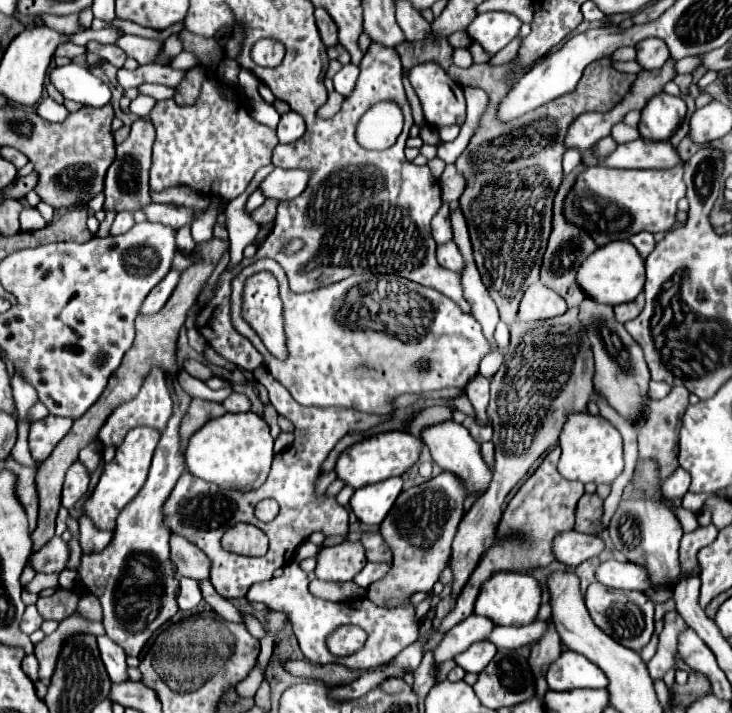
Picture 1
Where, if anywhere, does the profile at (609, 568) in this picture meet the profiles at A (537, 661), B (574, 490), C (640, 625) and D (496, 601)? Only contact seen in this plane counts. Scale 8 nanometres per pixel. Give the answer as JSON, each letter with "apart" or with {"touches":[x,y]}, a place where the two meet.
{"A":"apart","B":"apart","C":{"touches":[618,589]},"D":"apart"}

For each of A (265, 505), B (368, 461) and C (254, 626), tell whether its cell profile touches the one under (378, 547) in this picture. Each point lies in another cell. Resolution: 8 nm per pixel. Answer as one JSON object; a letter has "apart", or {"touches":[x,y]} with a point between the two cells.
{"A":"apart","B":"apart","C":"apart"}

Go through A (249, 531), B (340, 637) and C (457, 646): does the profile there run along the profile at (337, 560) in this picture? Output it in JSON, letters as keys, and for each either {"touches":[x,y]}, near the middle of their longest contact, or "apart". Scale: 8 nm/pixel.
{"A":"apart","B":"apart","C":"apart"}

